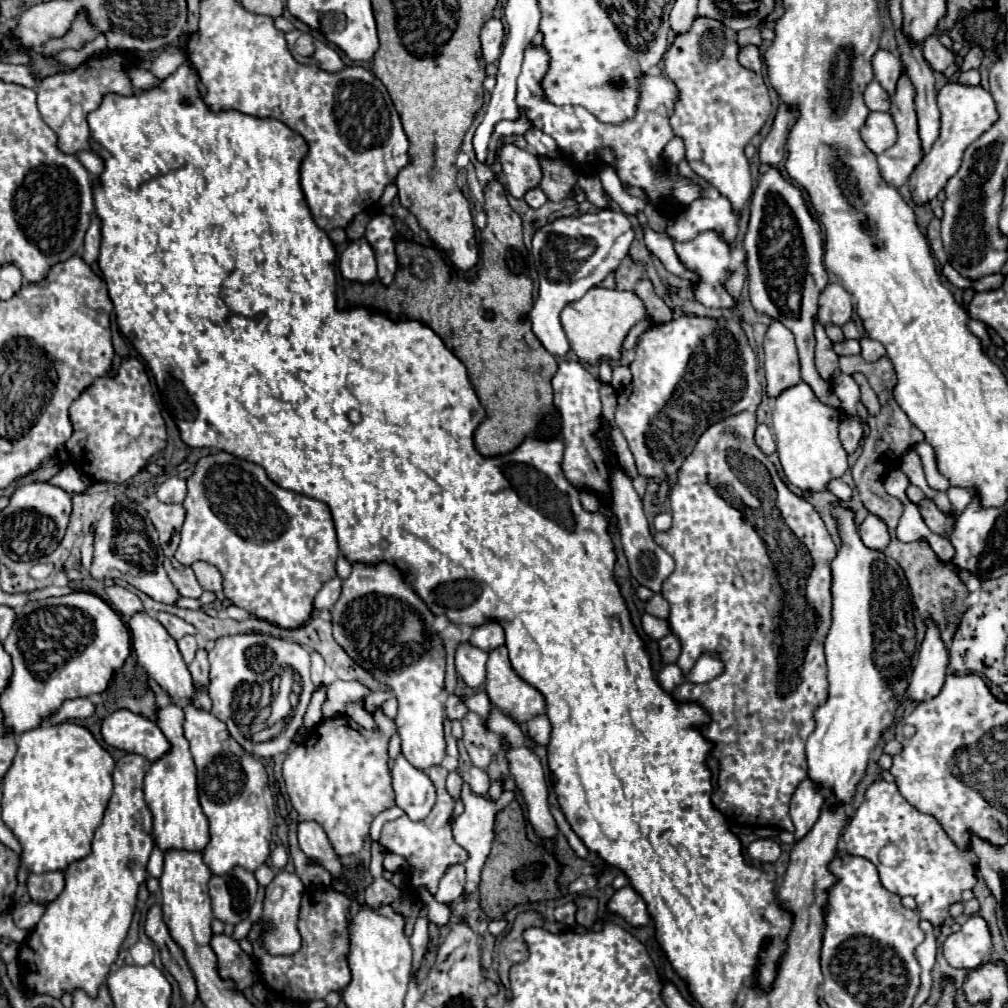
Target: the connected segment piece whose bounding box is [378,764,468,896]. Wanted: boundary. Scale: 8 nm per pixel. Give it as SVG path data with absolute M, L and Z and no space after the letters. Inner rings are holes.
M432 766L426 770L428 778L432 780L432 784L436 786L436 804L432 808L432 812L428 814L426 820L422 822L410 822L408 816L400 816L392 822L386 822L382 832L380 832L380 844L392 852L402 856L408 862L408 872L406 872L406 880L404 884L408 886L408 890L418 896L422 890L430 892L434 896L434 892L438 890L438 882L444 876L444 872L454 866L454 864L464 864L468 860L468 852L454 842L452 836L452 810L454 810L454 800L446 790L446 776L448 770L444 766Z

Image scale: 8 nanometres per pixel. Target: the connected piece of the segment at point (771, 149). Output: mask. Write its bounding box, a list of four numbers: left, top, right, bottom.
[758,104,798,166]

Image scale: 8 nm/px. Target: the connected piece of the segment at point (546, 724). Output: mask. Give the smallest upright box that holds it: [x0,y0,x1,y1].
[526,714,550,746]

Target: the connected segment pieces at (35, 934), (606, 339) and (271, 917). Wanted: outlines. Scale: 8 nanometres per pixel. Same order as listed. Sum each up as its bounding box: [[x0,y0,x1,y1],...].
[[18,754,154,1000],[560,288,646,366],[262,870,304,954]]

